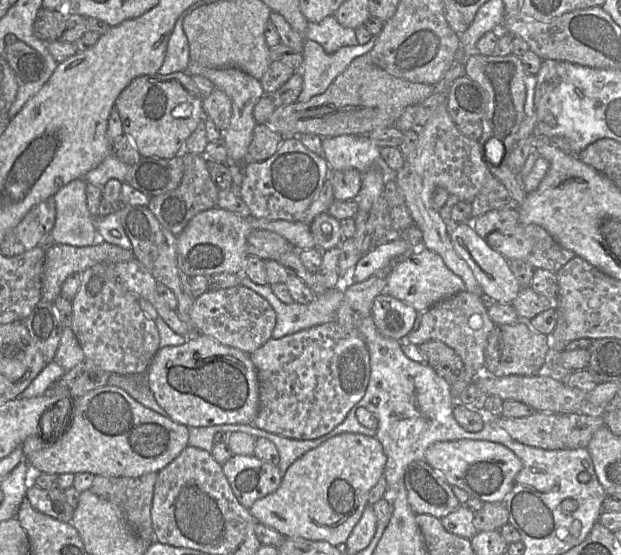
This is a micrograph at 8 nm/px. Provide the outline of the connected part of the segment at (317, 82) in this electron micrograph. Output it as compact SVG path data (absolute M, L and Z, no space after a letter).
M372 36L364 45L345 46L333 53L326 53L319 43L305 39L300 69L303 88L297 102L306 102L313 96L324 93L355 58L370 52L376 41L377 36Z

